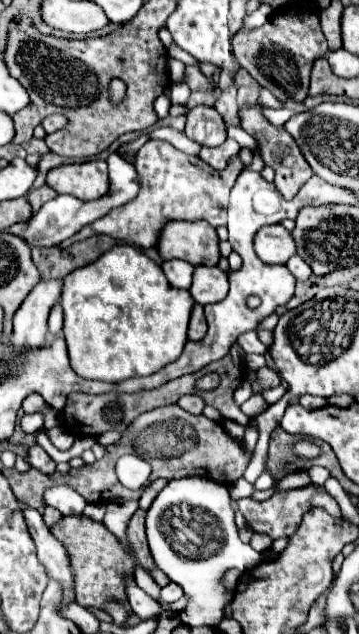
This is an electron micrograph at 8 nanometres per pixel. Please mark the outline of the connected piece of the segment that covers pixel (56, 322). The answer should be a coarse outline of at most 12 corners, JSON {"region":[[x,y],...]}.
{"region":[[54,307],[48,319],[50,335],[62,333],[62,307]]}

